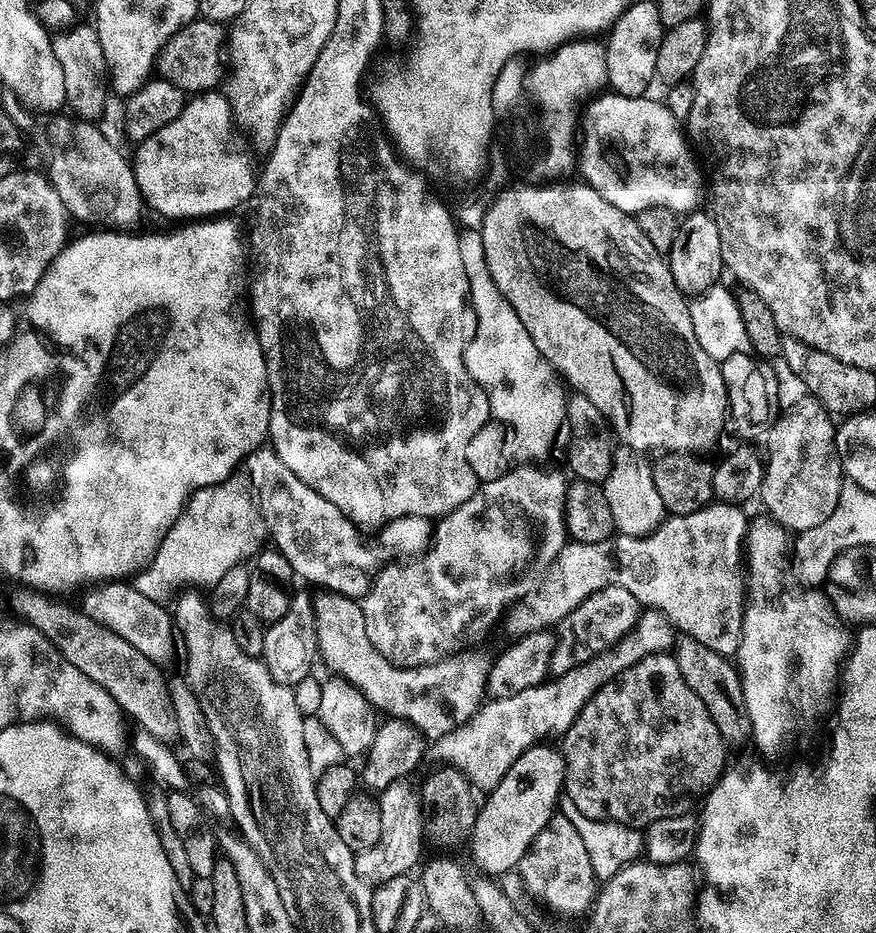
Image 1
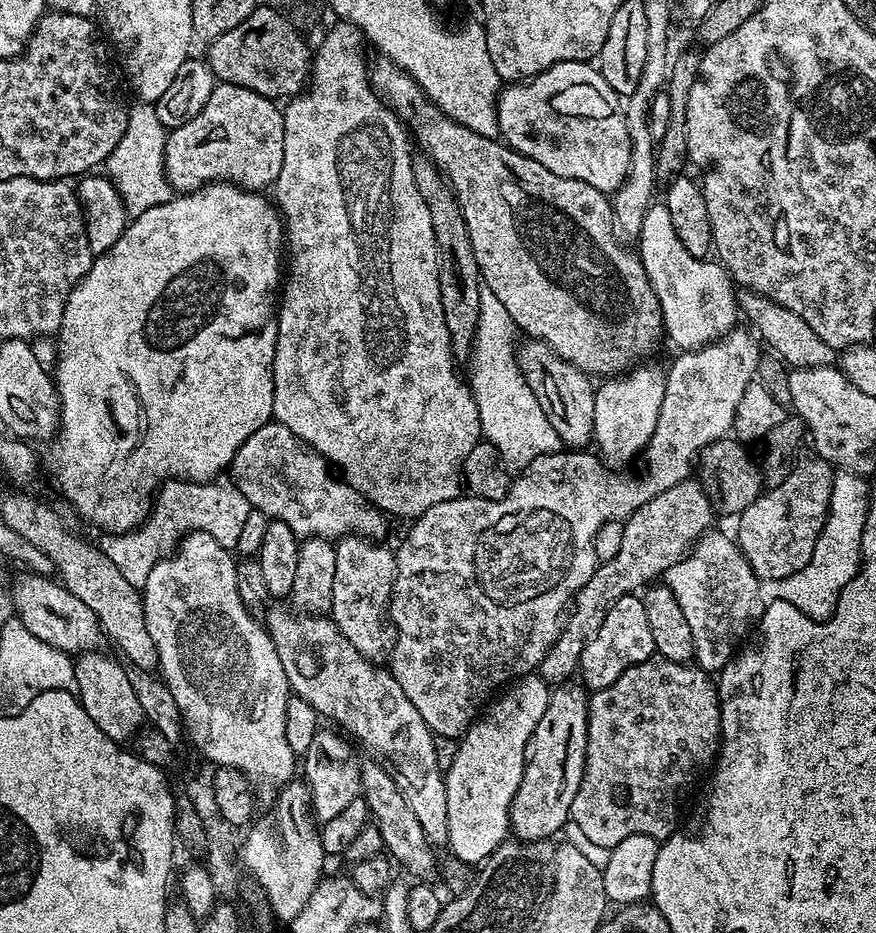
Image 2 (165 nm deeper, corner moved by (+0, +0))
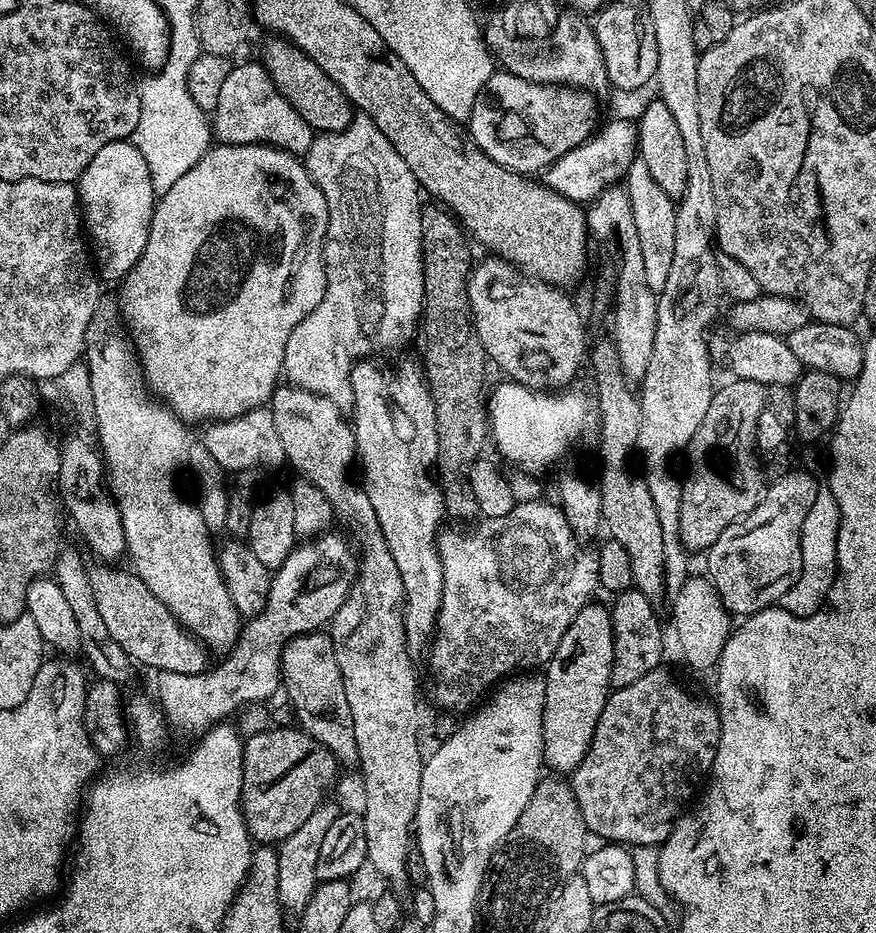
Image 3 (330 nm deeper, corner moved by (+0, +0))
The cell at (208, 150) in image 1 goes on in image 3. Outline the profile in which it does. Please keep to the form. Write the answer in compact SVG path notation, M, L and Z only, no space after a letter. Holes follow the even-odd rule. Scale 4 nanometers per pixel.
M237 63L226 78L214 113L214 136L221 144L271 144L303 157L310 150L314 129L276 89L263 63Z

